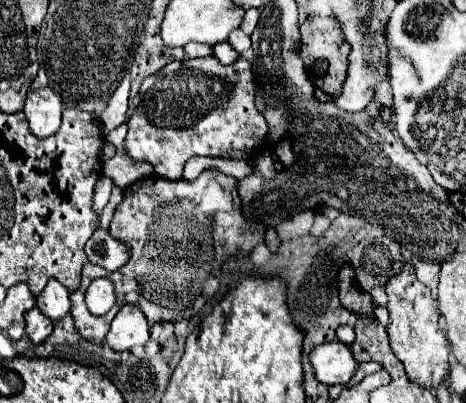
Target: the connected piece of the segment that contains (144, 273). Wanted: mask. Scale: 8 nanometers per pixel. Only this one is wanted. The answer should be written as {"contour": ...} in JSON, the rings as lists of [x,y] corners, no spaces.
{"contour":[[[215,169],[203,171],[191,183],[183,179],[171,183],[151,175],[135,185],[129,185],[123,201],[115,209],[109,233],[129,247],[129,261],[113,273],[97,265],[85,265],[79,291],[71,293],[75,329],[83,339],[95,345],[105,341],[113,321],[111,313],[95,317],[85,305],[85,291],[95,277],[105,277],[115,285],[115,307],[123,307],[127,303],[137,305],[149,325],[187,321],[193,319],[217,293],[223,265],[231,259],[245,257],[239,253],[251,253],[251,249],[257,243],[263,243],[265,237],[261,225],[255,225],[241,215],[237,179]]]}

